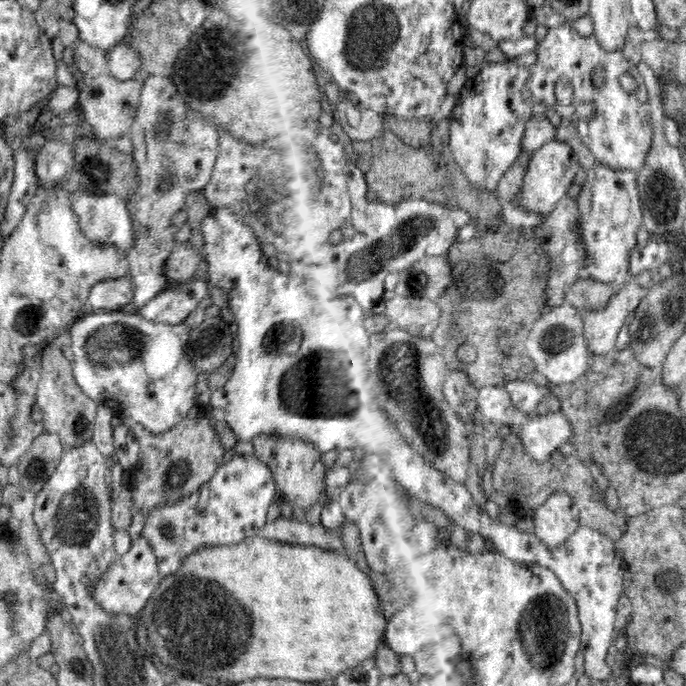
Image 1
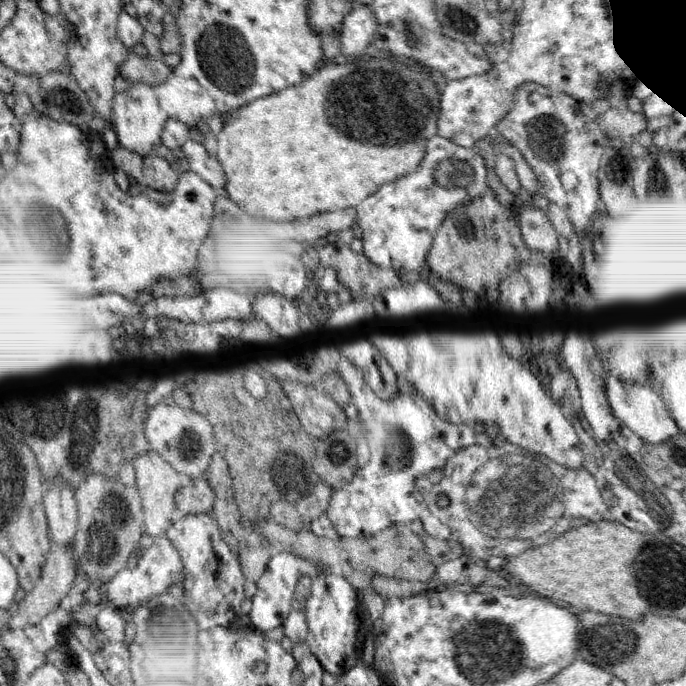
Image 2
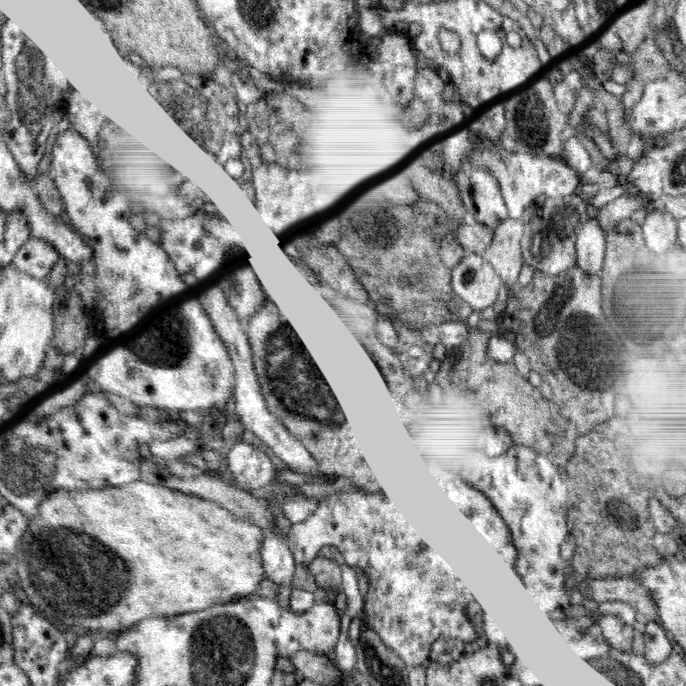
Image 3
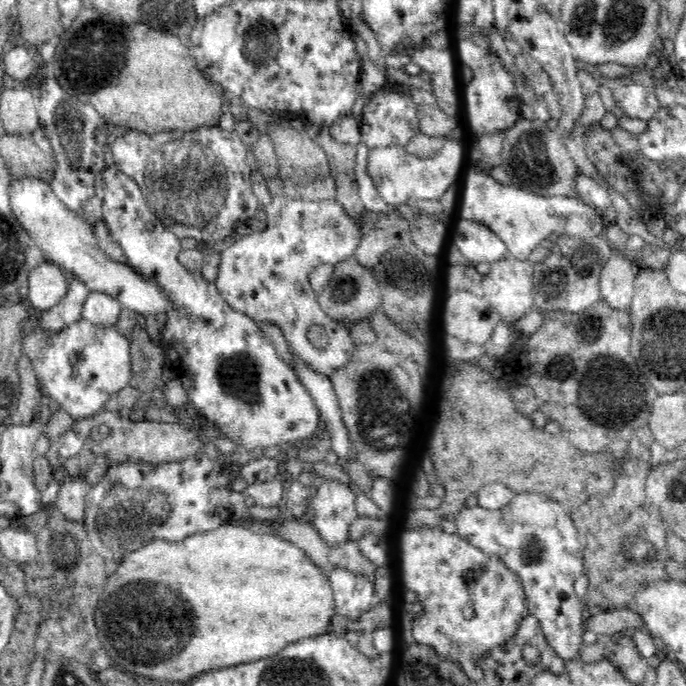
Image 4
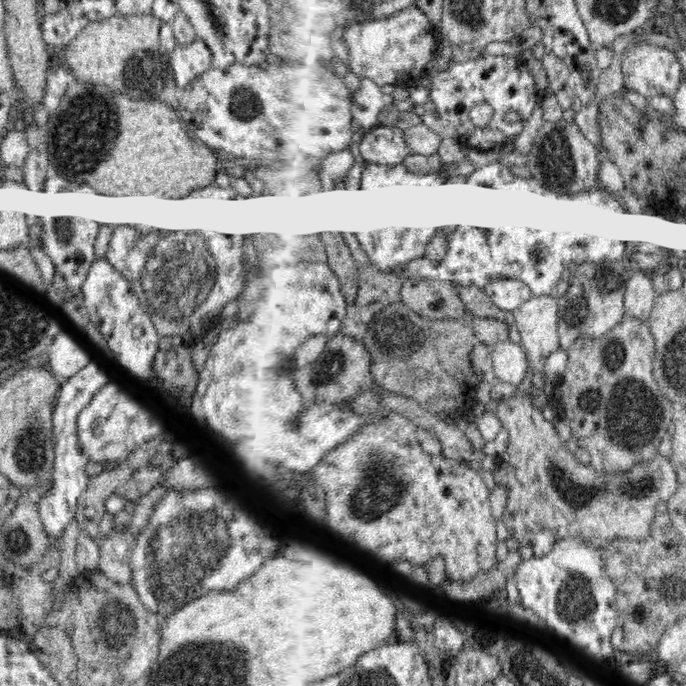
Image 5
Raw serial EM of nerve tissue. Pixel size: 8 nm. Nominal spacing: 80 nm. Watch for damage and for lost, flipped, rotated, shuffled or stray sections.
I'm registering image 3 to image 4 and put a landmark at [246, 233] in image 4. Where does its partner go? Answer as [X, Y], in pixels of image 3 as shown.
[208, 209]

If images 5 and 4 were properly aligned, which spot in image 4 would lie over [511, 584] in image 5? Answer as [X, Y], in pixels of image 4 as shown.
[452, 527]

